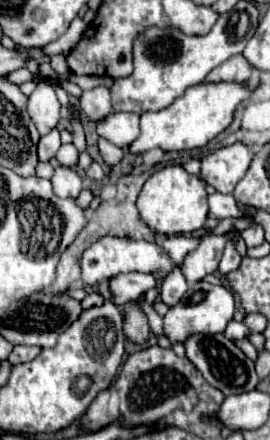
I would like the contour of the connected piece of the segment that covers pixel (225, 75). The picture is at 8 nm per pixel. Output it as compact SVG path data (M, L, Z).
M239 54L239 56L231 56L229 60L219 64L217 68L213 68L213 72L209 72L209 76L203 82L245 82L249 78L251 70L253 68Z

